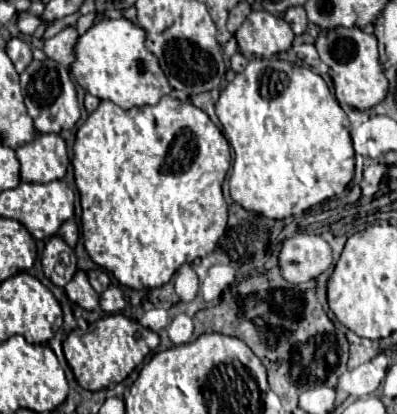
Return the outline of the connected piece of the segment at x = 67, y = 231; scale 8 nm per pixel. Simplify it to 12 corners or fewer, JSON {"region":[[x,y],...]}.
{"region":[[75,220],[63,222],[57,236],[75,248],[79,230]]}

